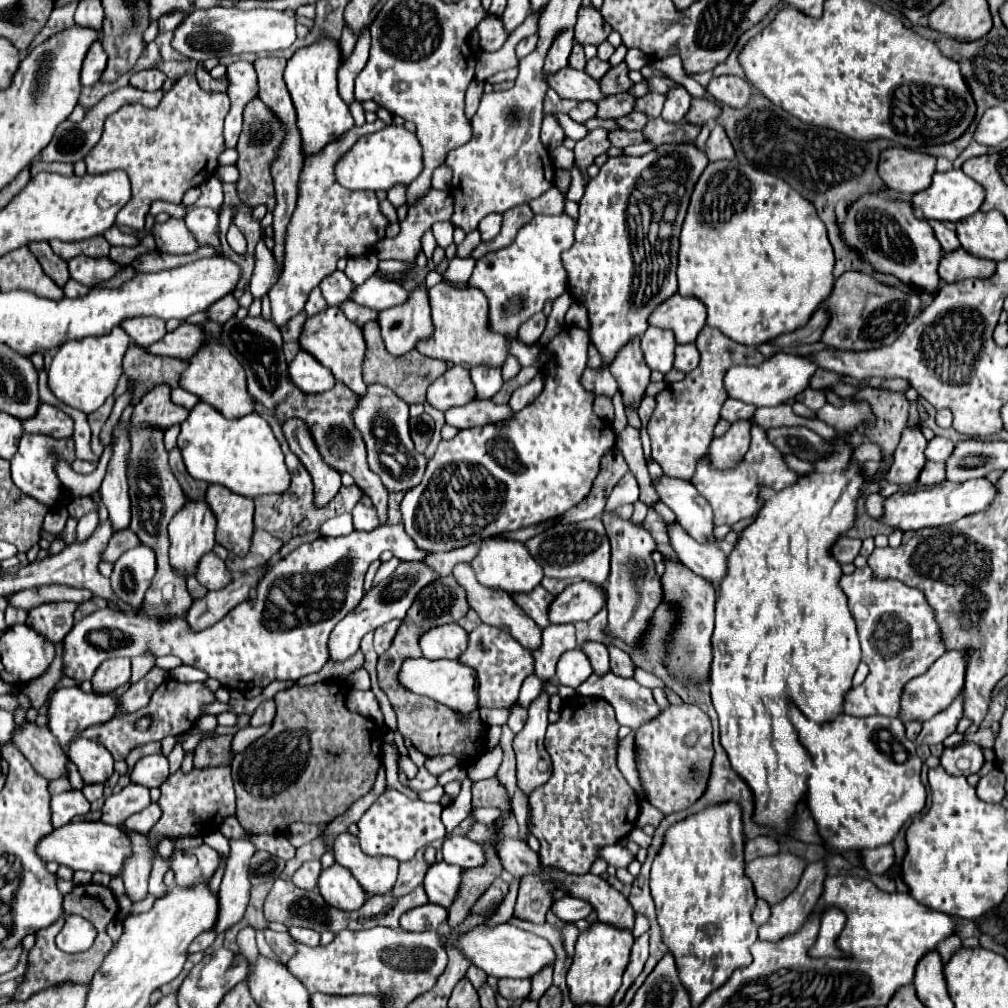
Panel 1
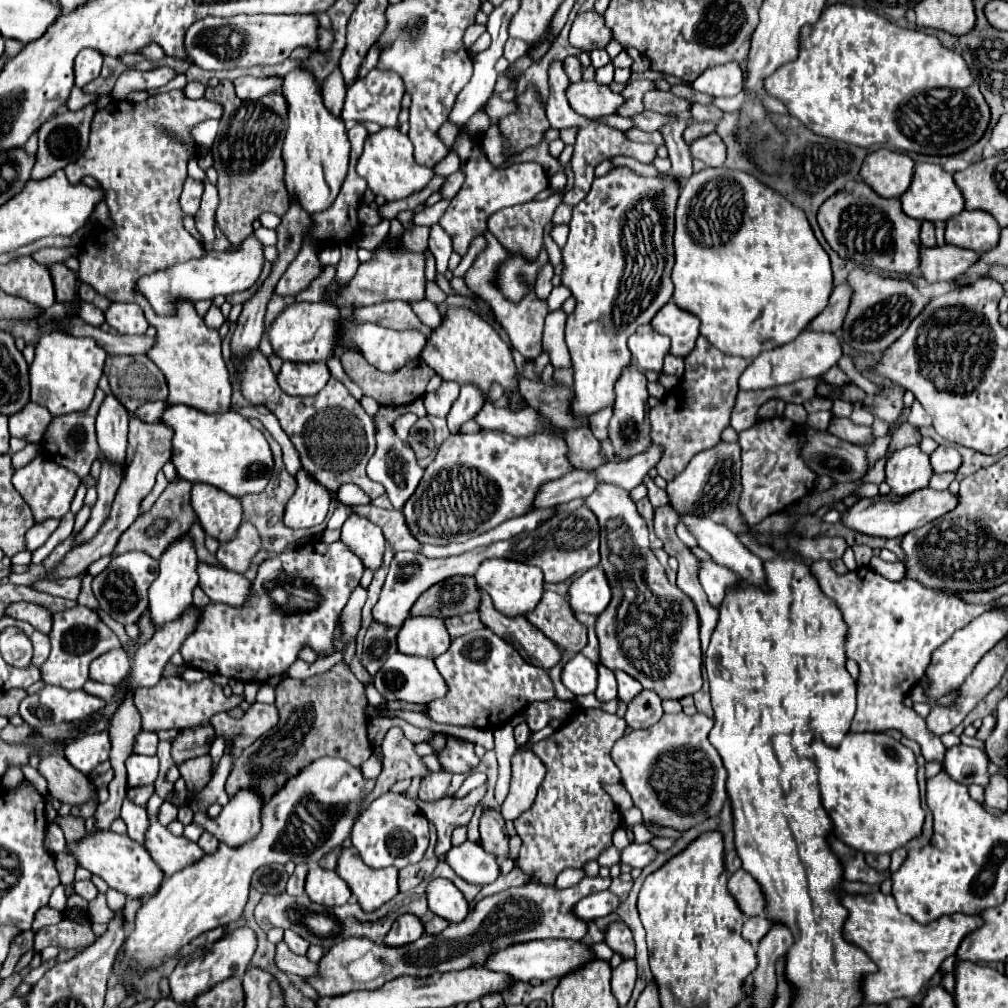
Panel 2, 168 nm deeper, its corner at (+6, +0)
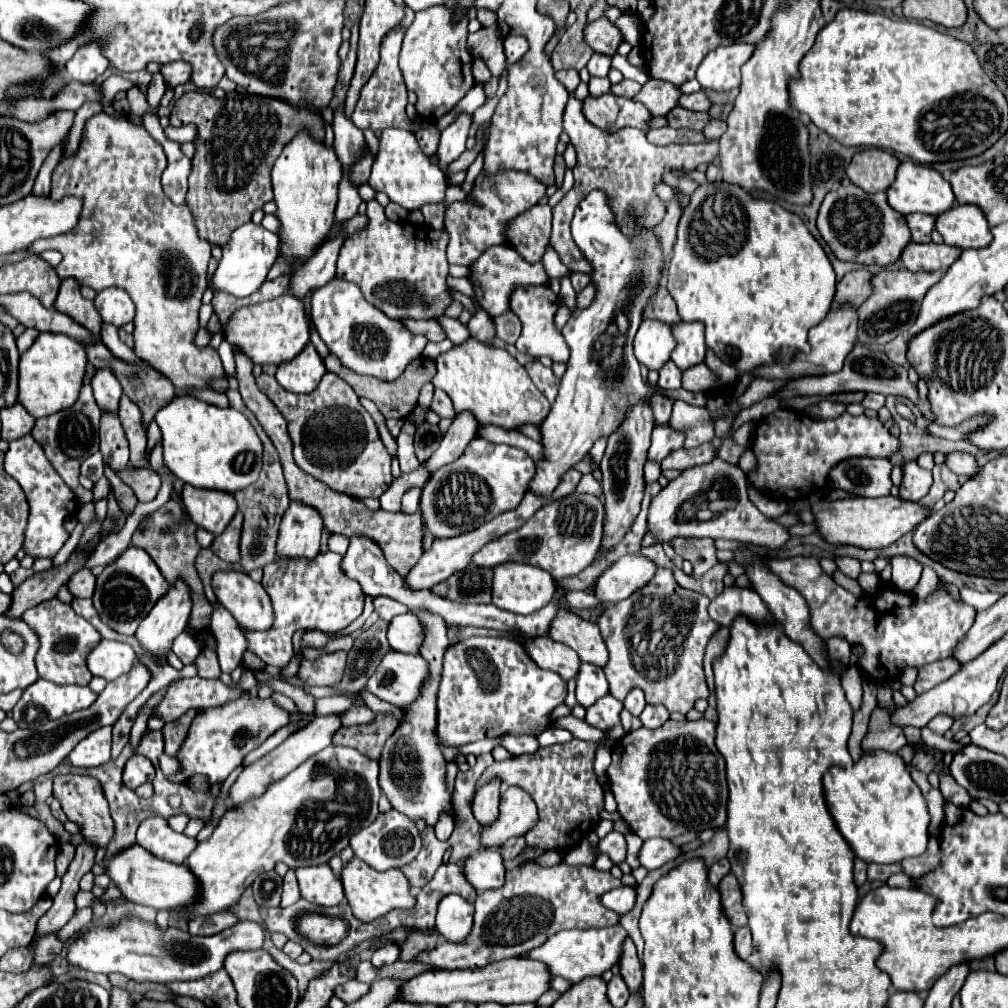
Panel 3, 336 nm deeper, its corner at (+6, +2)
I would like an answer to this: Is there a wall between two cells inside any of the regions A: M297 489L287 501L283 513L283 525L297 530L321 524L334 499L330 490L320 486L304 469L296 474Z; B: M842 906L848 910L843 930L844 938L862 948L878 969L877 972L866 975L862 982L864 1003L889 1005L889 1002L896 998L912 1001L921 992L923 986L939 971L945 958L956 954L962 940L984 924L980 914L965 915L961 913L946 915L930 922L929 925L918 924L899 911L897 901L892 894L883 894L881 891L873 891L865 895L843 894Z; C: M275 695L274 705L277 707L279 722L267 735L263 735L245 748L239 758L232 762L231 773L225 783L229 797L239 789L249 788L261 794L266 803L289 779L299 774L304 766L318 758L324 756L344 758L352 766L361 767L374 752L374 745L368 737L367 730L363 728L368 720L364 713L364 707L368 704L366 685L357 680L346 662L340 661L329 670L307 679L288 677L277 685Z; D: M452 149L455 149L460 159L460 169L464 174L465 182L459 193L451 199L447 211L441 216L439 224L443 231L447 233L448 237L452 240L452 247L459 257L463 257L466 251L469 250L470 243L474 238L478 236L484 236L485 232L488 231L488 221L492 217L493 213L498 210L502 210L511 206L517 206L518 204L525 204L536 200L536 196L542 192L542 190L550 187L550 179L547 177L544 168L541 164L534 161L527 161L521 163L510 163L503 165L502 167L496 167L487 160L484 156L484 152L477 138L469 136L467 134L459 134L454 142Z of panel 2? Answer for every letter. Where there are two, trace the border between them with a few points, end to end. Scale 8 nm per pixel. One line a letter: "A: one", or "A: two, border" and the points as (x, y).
A: one
B: one
C: one
D: one

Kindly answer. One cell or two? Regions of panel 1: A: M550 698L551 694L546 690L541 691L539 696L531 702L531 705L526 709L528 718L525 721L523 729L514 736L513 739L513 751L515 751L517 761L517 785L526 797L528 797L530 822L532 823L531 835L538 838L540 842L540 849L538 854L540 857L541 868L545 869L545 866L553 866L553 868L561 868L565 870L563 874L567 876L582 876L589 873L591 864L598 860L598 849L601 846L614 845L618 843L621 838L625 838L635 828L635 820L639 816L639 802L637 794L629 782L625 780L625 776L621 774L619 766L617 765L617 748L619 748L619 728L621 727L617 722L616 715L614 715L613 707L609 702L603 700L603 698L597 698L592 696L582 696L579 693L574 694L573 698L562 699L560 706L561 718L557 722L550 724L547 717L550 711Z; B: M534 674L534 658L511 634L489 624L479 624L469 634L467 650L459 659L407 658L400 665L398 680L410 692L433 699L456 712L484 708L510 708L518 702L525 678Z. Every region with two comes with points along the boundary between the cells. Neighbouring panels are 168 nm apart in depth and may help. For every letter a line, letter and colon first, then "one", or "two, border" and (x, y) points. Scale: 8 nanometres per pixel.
A: two, border (549, 723), (545, 731), (543, 744), (551, 760), (551, 773), (546, 781), (527, 796)
B: two, border (457, 661), (469, 665), (475, 671), (478, 704), (480, 706)

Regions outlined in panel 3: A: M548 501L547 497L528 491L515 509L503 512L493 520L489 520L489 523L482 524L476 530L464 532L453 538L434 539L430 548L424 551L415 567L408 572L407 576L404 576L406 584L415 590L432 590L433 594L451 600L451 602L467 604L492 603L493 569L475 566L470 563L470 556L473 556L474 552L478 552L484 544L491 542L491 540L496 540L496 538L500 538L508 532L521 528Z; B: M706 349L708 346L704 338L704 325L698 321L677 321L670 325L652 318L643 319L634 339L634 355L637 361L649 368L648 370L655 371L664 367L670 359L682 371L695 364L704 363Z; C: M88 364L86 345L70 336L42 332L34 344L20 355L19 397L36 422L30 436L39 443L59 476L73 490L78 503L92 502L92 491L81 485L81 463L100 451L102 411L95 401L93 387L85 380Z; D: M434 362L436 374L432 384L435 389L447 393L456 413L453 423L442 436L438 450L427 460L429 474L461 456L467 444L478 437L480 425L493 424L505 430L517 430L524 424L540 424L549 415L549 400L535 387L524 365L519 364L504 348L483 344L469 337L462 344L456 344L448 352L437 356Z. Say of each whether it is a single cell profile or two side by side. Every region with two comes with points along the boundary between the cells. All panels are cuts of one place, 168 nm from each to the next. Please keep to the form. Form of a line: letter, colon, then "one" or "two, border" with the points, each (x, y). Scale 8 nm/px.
A: two, border (470, 564), (455, 571), (430, 589)
B: two, border (670, 325), (671, 335), (675, 342), (670, 358)
C: two, border (84, 383), (80, 388), (78, 397), (71, 405), (36, 419)
D: two, border (456, 413), (462, 409), (469, 410), (479, 425)

